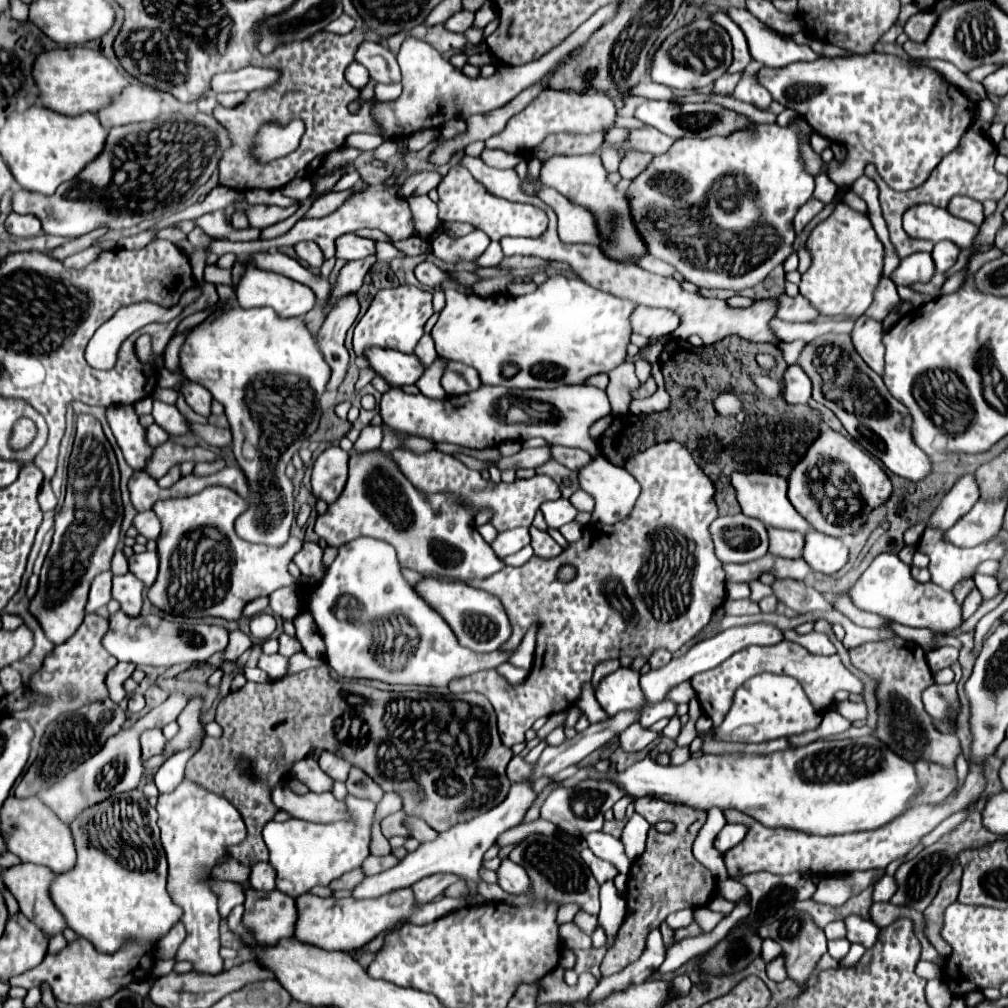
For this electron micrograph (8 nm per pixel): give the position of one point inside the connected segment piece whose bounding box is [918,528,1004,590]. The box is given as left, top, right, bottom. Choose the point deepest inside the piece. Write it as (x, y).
(948, 564)

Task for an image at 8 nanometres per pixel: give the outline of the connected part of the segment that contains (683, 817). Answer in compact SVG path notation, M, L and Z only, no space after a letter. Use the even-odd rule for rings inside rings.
M642 796L634 800L634 810L650 822L650 832L646 840L646 850L640 858L636 858L628 872L626 884L626 918L620 926L618 938L614 946L606 952L602 960L602 976L610 976L632 964L646 946L646 934L658 928L668 914L682 908L702 908L708 906L716 896L716 878L706 870L694 856L692 844L698 836L698 830L704 826L704 814L690 806L670 804L656 800L652 796ZM656 822L674 822L676 828L670 834L660 834L654 824Z

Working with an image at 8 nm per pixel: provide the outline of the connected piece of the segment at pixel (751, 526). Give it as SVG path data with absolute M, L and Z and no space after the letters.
M744 514L718 516L710 524L710 534L720 562L750 562L768 552L766 526Z

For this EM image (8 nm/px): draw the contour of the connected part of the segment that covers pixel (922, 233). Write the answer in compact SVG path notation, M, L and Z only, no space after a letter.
M918 204L908 208L903 215L902 227L912 238L926 238L932 242L950 240L962 250L970 248L974 236L978 234L976 224L960 220L948 210L932 204Z

